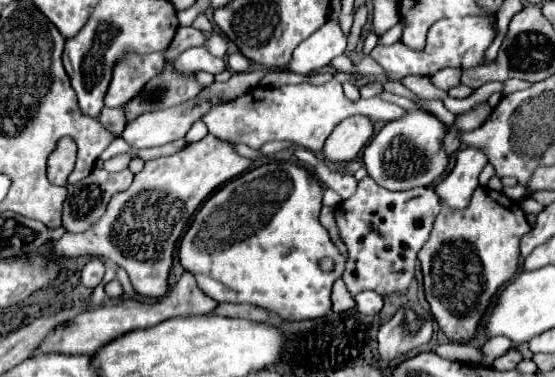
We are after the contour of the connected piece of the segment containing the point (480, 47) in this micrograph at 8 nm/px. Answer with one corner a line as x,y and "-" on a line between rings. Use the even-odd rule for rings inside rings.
465,16
459,20
439,20
427,36
427,46
423,52
415,52
407,48
401,42
395,42
391,46
375,46
371,52
371,58
385,70
389,80
399,82
401,78
409,74
419,76
433,76
441,68
455,66
455,68
473,68
483,62
483,54
489,48
489,44
495,38
495,30
491,28
491,22
487,16

